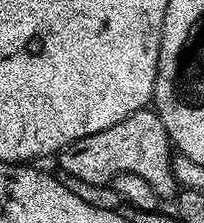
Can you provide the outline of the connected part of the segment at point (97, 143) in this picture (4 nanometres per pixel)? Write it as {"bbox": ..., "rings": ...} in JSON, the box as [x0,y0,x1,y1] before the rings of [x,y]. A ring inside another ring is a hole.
{"bbox":[58,107,178,199],"rings":[[[145,107],[108,129],[74,142],[59,152],[58,161],[68,174],[90,185],[109,184],[121,173],[138,175],[154,188],[161,199],[167,199],[173,198],[178,191],[173,156],[174,149],[163,122],[156,111]]]}

